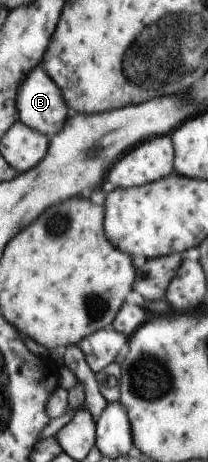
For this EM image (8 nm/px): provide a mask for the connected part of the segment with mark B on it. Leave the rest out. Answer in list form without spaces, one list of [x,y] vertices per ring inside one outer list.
[[[35,66],[17,90],[19,121],[48,138],[62,132],[61,128],[72,114],[61,90],[50,80],[42,66]]]

